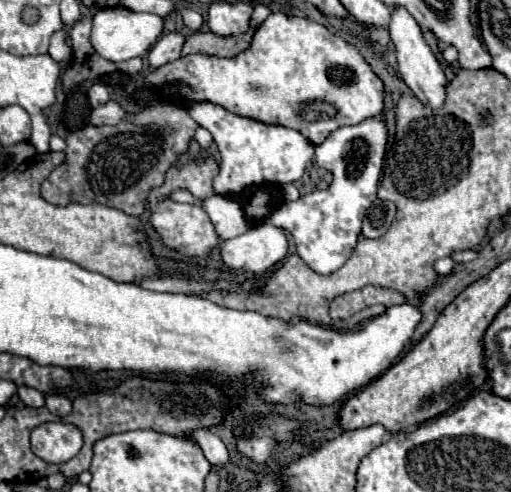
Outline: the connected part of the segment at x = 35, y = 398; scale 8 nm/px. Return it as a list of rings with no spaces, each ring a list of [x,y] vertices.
[[[21,386],[17,394],[23,400],[23,404],[29,406],[29,408],[41,408],[41,406],[45,406],[45,396],[39,390],[35,390],[35,388]]]

